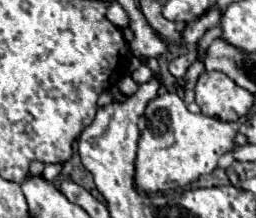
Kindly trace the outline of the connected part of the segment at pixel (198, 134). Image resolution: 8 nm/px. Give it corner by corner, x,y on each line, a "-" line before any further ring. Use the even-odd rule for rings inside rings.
165,92
151,100
147,104
145,116
149,120
149,126
139,138
135,160
135,182
137,188
145,194
185,188
199,176
211,174
217,168
219,158
235,146
235,122
225,122
205,114
193,114
175,92

